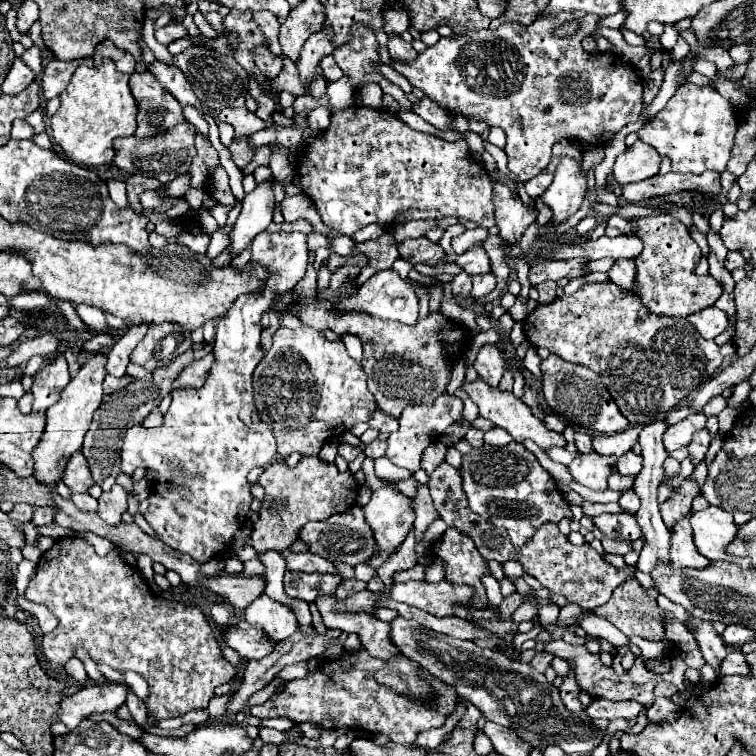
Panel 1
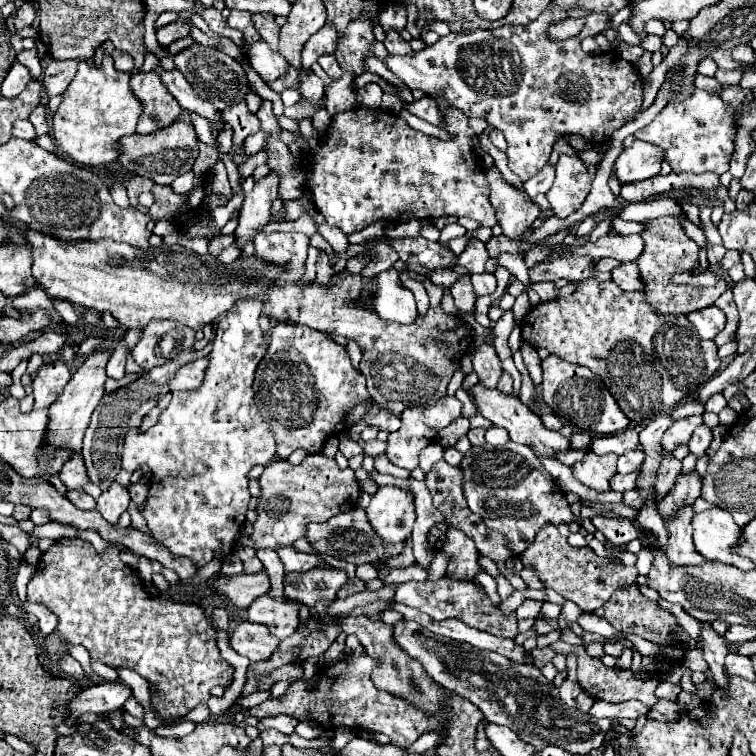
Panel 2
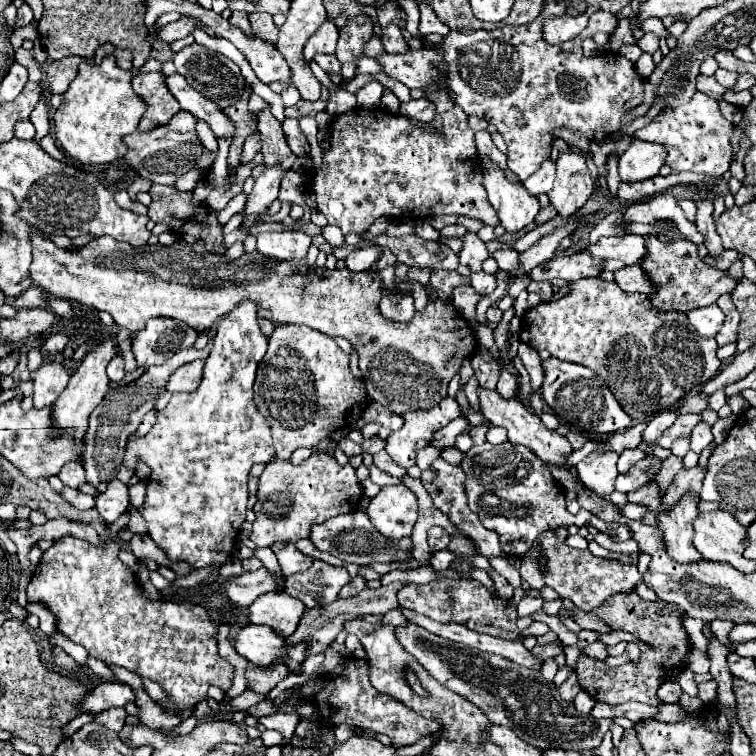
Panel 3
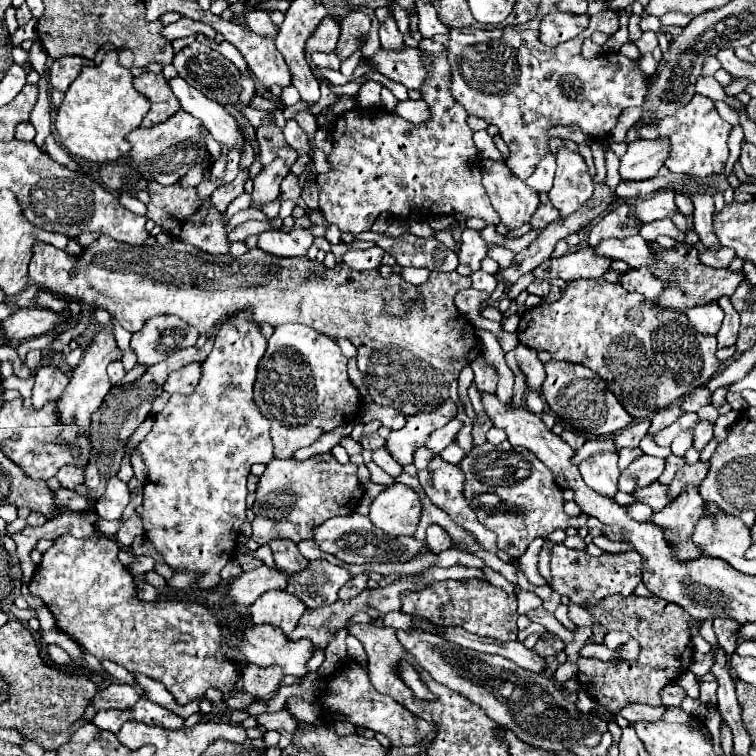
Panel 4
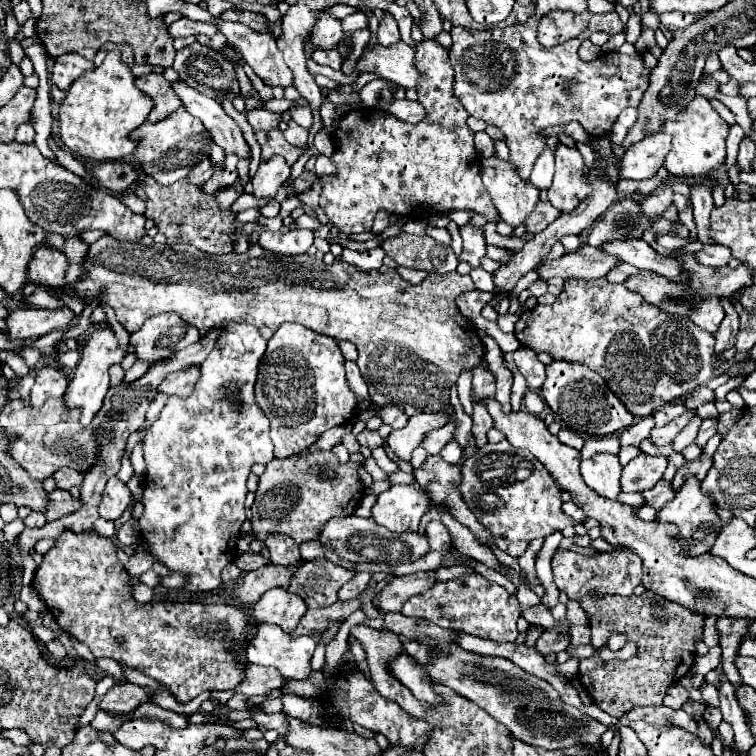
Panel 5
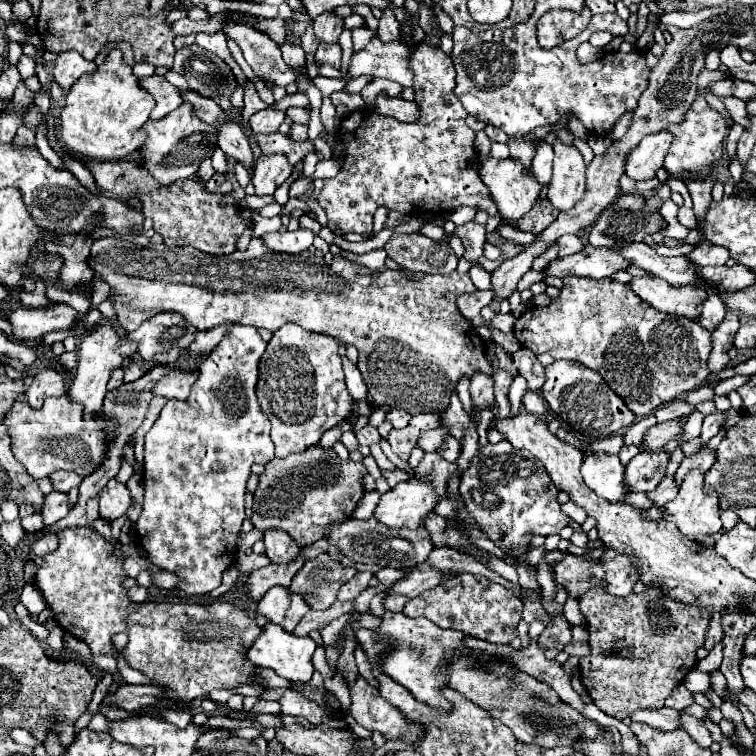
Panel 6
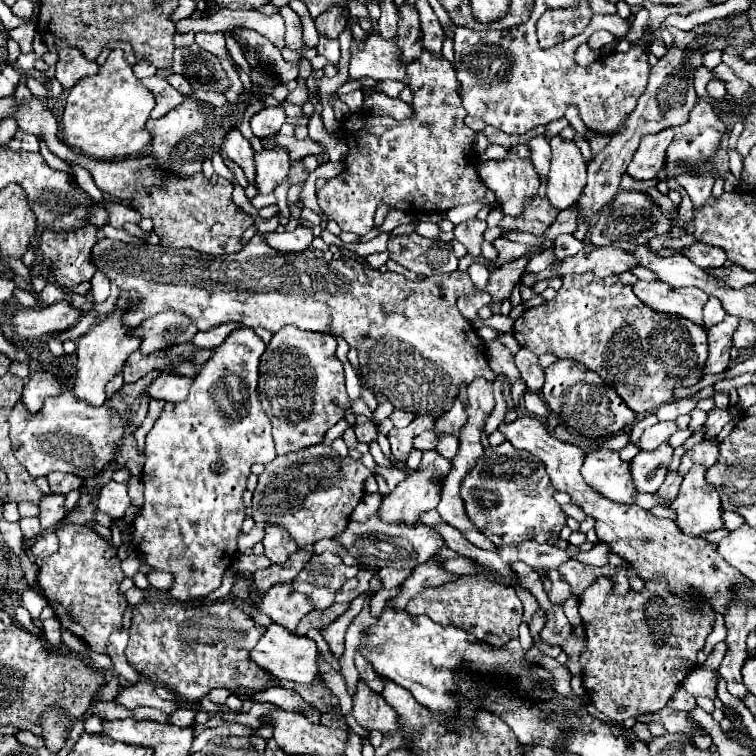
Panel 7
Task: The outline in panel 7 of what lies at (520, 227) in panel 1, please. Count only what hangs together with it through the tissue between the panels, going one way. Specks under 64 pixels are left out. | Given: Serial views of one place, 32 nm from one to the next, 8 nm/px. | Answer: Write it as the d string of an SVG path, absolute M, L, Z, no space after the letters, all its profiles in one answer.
M512 150L500 160L488 160L480 166L480 178L496 194L506 216L518 216L530 196L538 194L540 178L532 160L520 160Z

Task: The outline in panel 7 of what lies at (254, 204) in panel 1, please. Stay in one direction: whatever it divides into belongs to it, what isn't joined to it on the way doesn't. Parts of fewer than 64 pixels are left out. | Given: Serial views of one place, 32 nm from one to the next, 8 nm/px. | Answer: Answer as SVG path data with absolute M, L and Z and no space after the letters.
M264 148L256 156L256 184L258 192L274 192L274 188L286 178L290 170L290 158L284 148Z

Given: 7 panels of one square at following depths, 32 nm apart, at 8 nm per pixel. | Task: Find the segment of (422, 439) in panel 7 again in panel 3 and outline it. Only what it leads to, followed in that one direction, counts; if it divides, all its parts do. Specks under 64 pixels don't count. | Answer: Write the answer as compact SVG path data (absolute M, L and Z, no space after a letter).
M454 418L448 426L436 430L436 432L432 434L430 446L440 448L440 450L444 450L446 446L452 446L452 444L456 442L456 436L458 436L460 432L464 432L466 426L468 426L468 420L466 420L466 418Z

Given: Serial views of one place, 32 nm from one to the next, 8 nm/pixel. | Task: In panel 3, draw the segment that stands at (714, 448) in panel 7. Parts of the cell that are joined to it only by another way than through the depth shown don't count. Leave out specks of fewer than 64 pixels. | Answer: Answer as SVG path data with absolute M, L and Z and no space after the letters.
M700 466L682 468L680 472L676 472L674 482L668 486L668 490L664 494L664 510L672 508L686 492L698 494L700 486L702 486L702 480L704 480L704 474L706 474L706 470L700 468Z

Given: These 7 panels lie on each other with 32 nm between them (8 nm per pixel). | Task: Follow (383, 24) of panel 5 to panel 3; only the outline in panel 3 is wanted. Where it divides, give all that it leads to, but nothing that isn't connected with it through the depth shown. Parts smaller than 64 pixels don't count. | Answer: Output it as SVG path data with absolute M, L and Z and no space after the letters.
M388 24L386 28L380 28L380 40L382 40L384 50L388 50L388 52L402 54L408 50L408 44L402 36L402 30L396 24Z

